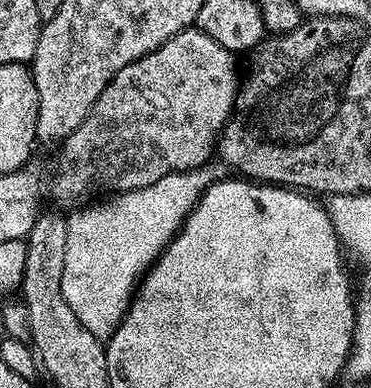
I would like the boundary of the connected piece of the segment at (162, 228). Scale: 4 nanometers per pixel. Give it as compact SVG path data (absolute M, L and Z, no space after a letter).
M212 160L192 170L165 176L152 186L140 190L126 190L124 194L108 197L111 198L108 202L99 202L96 206L84 205L66 215L67 239L61 292L69 308L73 308L73 316L77 316L77 320L81 320L81 324L85 324L85 328L89 328L93 336L100 340L110 338L112 332L119 327L132 298L135 297L141 276L154 266L163 249L183 229L184 220L190 216L191 209L198 204L204 192L214 182L222 182L228 174L229 167L225 163Z

